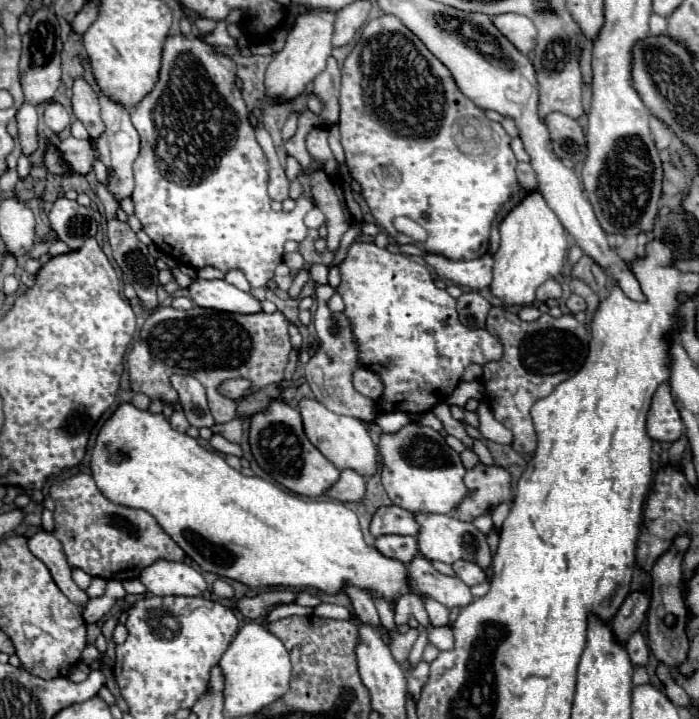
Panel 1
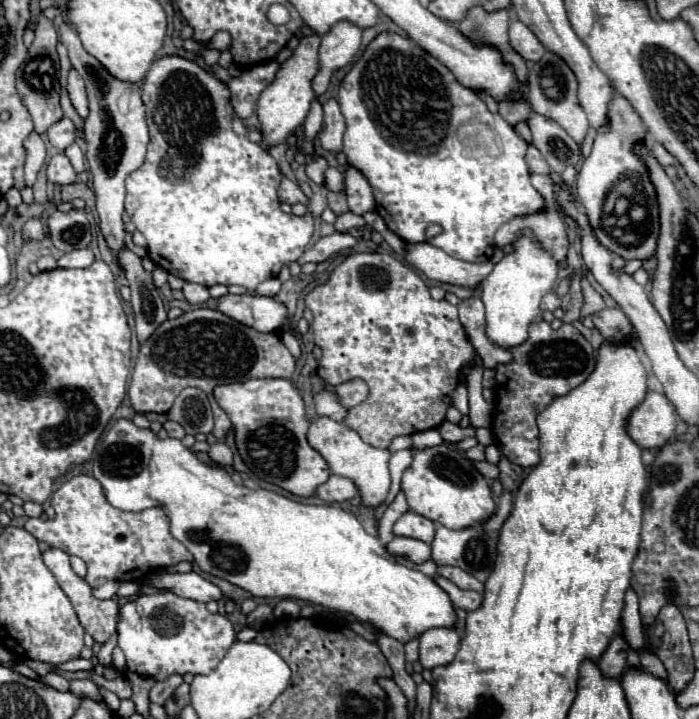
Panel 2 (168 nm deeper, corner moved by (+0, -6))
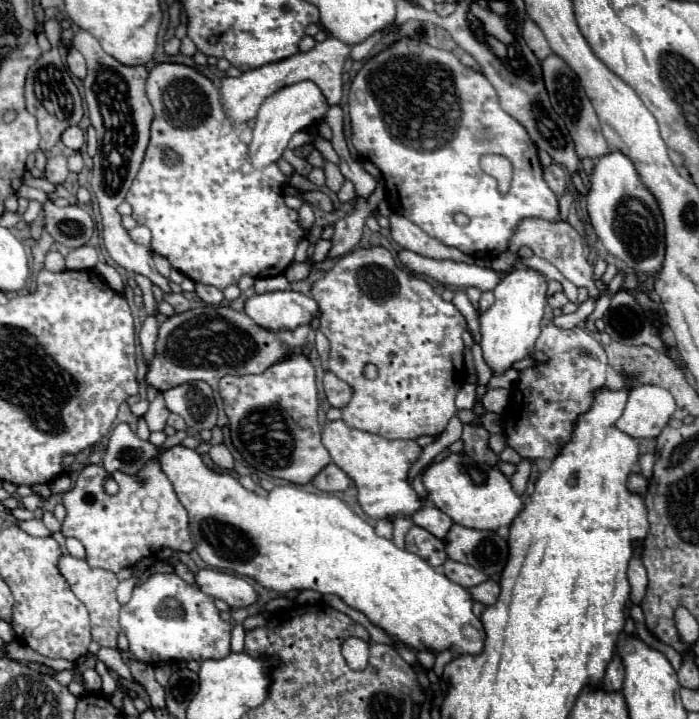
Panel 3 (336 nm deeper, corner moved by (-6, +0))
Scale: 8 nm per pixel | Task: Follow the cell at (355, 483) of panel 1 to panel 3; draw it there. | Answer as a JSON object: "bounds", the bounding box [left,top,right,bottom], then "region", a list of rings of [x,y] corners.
{"bounds":[313,463,351,493],"region":[[[329,463],[315,479],[313,485],[325,493],[339,493],[345,491],[347,487],[351,487],[351,479],[333,463]]]}

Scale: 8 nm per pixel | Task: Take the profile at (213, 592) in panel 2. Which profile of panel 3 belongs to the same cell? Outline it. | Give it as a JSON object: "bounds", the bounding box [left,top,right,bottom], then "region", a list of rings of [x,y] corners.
{"bounds":[195,569,257,607],"region":[[[201,569],[195,573],[197,587],[213,599],[225,601],[229,607],[247,607],[257,601],[253,587],[237,575],[229,575],[215,569]]]}

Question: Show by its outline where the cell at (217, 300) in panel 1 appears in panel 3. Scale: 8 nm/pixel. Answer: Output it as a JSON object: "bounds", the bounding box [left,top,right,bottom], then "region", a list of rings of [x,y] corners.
{"bounds":[245,291,319,331],"region":[[[273,291],[249,297],[245,301],[245,313],[265,329],[283,331],[309,323],[319,309],[317,303],[303,293]]]}

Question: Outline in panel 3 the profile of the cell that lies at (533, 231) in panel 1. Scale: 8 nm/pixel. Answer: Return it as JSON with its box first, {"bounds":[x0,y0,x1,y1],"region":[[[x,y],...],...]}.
{"bounds":[481,261,547,375],"region":[[[515,261],[509,271],[501,273],[493,293],[495,303],[481,313],[481,349],[491,371],[501,375],[515,361],[525,359],[539,337],[539,323],[547,303],[547,277],[533,267],[527,267],[523,261]]]}

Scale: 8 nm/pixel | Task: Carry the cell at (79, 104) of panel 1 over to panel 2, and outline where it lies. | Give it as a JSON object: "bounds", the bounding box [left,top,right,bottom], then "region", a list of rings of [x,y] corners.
{"bounds":[67,69,89,119],"region":[[[75,69],[69,71],[69,77],[67,77],[67,91],[69,91],[71,103],[73,103],[73,107],[77,109],[79,117],[85,119],[85,117],[89,115],[87,93],[85,93],[85,87],[83,87],[83,79],[81,79],[81,75],[79,75]]]}

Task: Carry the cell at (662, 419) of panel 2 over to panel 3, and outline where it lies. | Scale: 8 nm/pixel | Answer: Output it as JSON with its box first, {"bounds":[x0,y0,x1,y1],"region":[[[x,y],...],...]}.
{"bounds":[615,385,677,439],"region":[[[637,385],[631,387],[627,407],[615,427],[633,439],[655,439],[669,423],[675,409],[677,405],[667,389],[657,385]]]}

